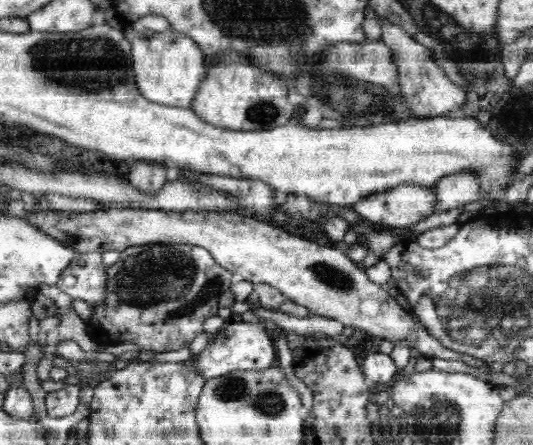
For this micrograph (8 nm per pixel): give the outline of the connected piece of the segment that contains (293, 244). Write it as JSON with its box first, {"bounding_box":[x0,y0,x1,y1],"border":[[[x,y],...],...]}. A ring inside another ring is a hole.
{"bounding_box":[25,208,491,371],"border":[[[107,208],[95,210],[93,212],[77,213],[77,216],[69,216],[63,211],[53,211],[45,209],[41,211],[28,211],[25,216],[29,225],[34,225],[36,230],[41,230],[49,234],[64,246],[69,246],[79,253],[91,253],[109,250],[124,250],[131,245],[143,246],[146,243],[177,243],[189,244],[204,247],[214,257],[216,262],[228,269],[235,277],[241,280],[253,282],[254,284],[267,283],[276,287],[284,296],[297,305],[303,305],[308,309],[308,313],[313,316],[321,315],[331,317],[342,323],[344,327],[353,327],[366,331],[370,335],[386,339],[394,344],[399,341],[406,341],[409,347],[417,349],[421,356],[429,358],[440,357],[441,359],[454,359],[463,361],[471,367],[491,371],[491,368],[483,360],[478,360],[469,354],[462,354],[449,350],[441,346],[437,338],[429,335],[429,332],[417,324],[411,312],[404,310],[401,305],[392,297],[389,292],[383,290],[381,286],[369,280],[367,272],[359,269],[359,264],[353,262],[339,246],[331,249],[331,246],[317,245],[317,242],[305,241],[299,236],[285,232],[281,226],[269,223],[266,220],[255,221],[255,216],[246,215],[241,217],[241,212],[215,211],[215,210],[185,210],[179,211],[154,210],[145,208],[111,208],[111,213],[107,213]]]}

